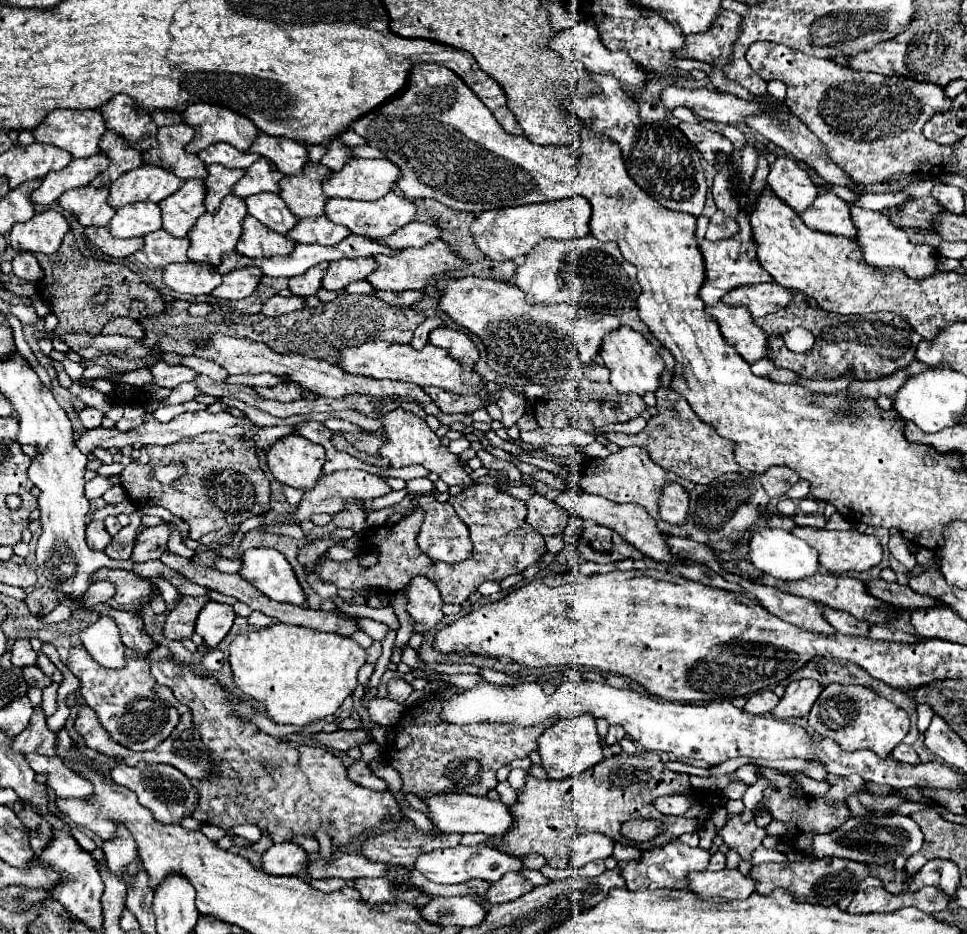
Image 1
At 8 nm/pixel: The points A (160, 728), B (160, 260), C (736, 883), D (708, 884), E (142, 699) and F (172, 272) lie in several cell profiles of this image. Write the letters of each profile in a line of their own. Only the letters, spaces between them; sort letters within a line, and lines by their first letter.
A E
B
C D
F

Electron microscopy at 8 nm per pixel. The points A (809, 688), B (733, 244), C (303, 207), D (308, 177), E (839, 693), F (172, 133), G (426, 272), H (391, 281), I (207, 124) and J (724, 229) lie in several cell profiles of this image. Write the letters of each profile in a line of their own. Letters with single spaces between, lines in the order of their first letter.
A
B
C D
E
F
G H
I
J

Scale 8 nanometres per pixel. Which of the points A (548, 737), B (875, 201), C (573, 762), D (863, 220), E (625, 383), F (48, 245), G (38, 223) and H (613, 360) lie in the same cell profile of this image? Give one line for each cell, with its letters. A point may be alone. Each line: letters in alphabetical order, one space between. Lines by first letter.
A C
B
D
E H
F G

